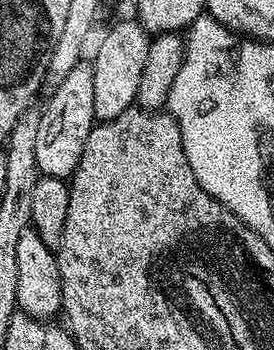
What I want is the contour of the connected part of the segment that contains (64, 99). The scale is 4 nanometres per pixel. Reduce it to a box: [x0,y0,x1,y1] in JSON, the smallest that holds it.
[35,58,97,181]

